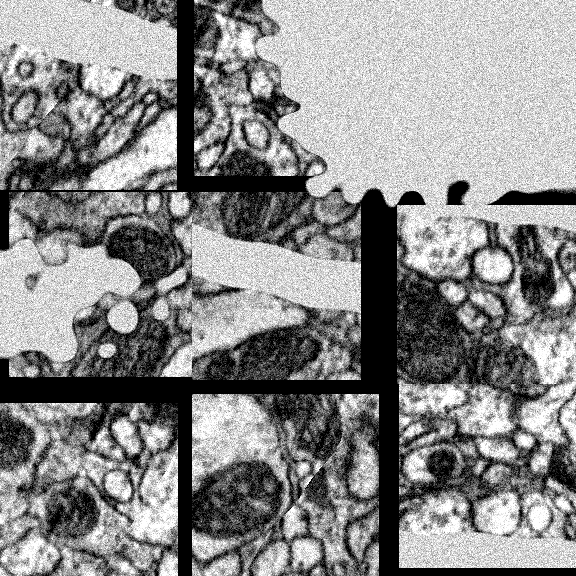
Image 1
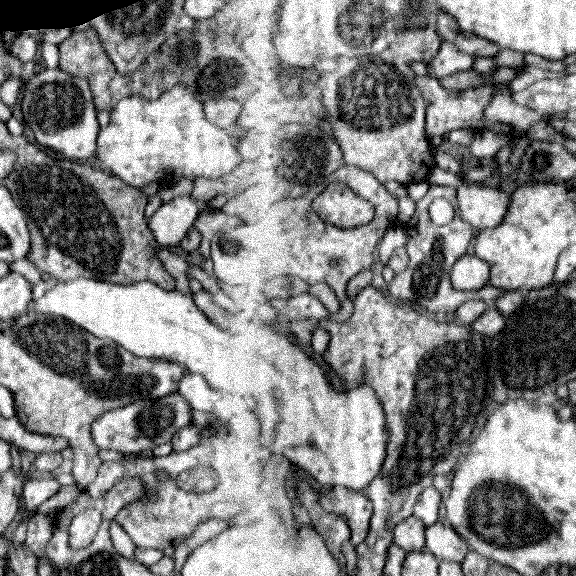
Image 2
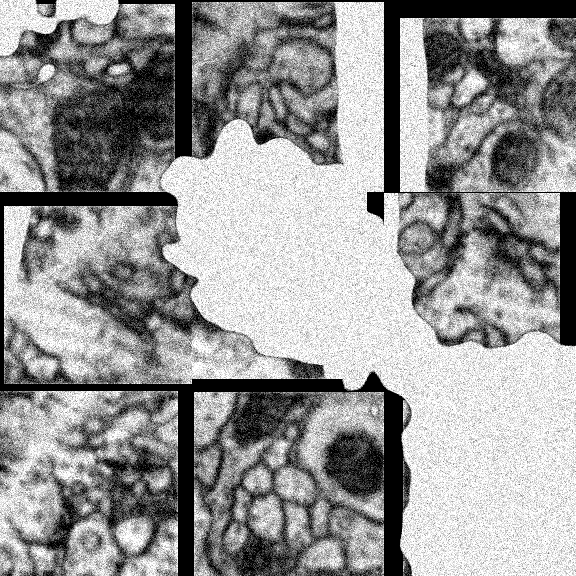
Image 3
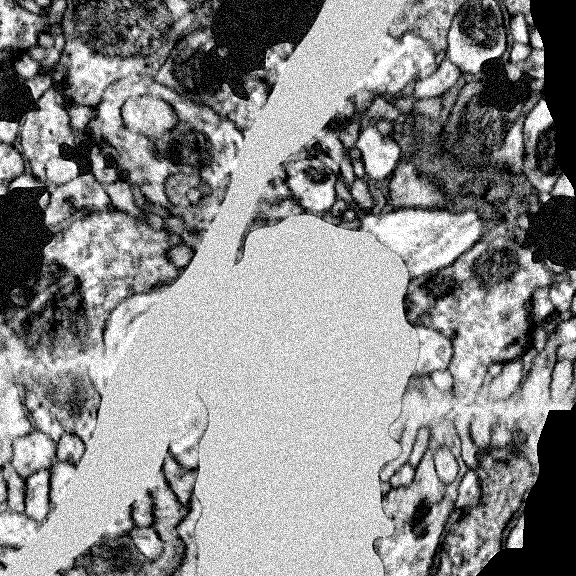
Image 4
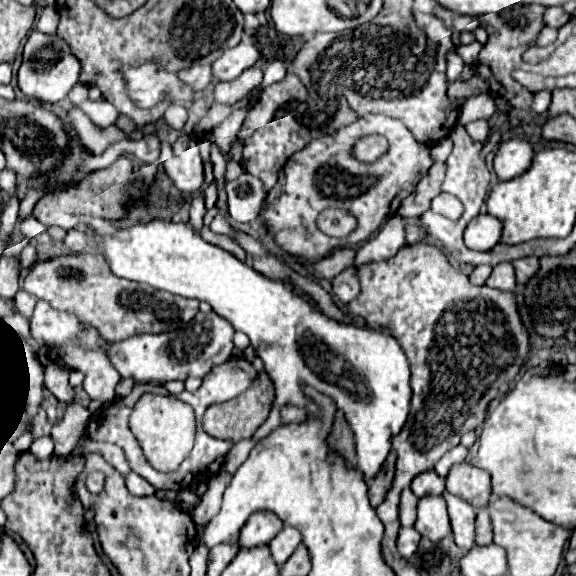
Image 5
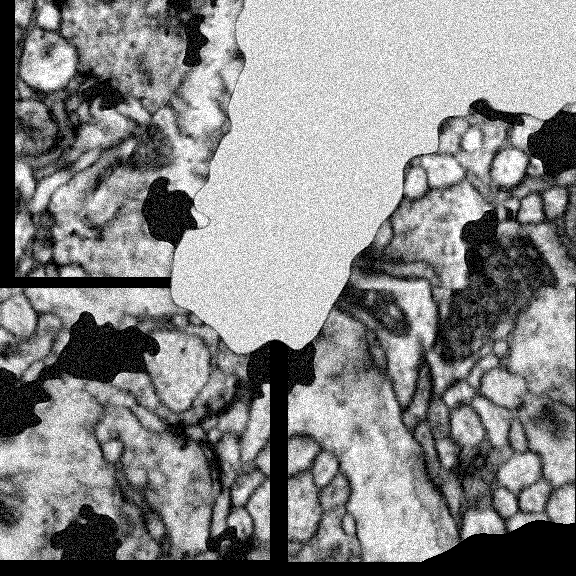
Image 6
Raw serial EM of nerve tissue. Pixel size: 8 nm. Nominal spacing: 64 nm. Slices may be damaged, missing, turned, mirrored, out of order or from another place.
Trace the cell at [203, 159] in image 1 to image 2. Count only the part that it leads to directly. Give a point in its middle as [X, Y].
[125, 546]

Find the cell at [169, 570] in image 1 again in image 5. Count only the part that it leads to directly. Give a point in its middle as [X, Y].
[185, 167]

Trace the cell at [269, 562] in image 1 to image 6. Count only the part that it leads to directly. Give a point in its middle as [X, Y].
[501, 387]

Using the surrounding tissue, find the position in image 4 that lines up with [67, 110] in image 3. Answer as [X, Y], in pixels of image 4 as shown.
[64, 277]

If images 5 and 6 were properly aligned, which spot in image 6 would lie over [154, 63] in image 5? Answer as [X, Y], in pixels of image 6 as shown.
[155, 44]

